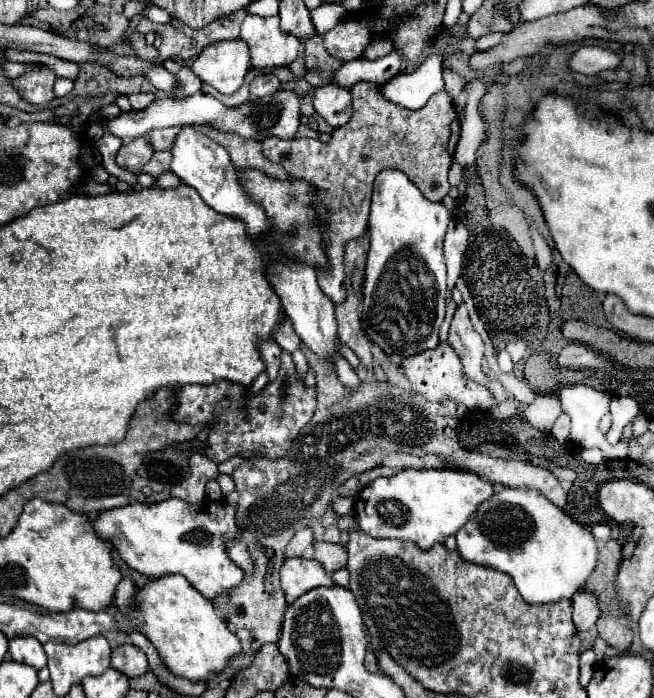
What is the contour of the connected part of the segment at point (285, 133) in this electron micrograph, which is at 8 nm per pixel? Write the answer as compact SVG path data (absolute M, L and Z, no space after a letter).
M198 91L192 97L186 97L182 101L172 99L172 97L158 97L154 103L150 103L142 111L128 111L120 113L116 119L110 121L110 131L112 135L130 141L138 135L146 135L154 129L164 129L164 127L174 127L174 125L204 125L210 123L222 131L238 133L246 139L266 139L266 137L280 137L280 139L294 139L294 133L300 125L300 99L292 91L278 91L276 95L268 95L260 99L258 107L248 107L248 103L240 107L224 107L218 99L212 95L206 95Z

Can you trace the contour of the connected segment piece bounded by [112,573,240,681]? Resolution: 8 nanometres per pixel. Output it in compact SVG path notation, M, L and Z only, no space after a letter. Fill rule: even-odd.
M168 573L160 579L150 579L136 591L136 595L136 609L130 607L128 615L112 603L118 631L138 631L146 635L174 675L190 681L210 681L226 667L228 659L240 651L238 637L218 615L214 603L190 587L182 575Z

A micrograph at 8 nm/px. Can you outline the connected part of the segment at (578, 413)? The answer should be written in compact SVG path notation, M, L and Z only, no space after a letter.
M560 385L558 387L558 397L562 403L562 411L570 415L572 419L572 441L582 445L582 447L597 447L599 448L605 460L623 460L628 458L629 443L618 442L609 444L606 441L606 435L600 433L600 419L608 413L608 395L588 387L588 385Z

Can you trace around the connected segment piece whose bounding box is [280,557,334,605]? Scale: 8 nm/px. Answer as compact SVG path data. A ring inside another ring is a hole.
M294 557L286 559L280 569L280 583L286 593L288 605L294 603L300 595L314 587L332 587L334 581L322 571L322 567L310 559Z

